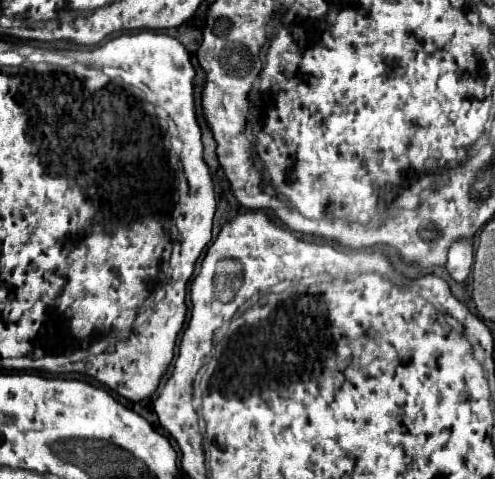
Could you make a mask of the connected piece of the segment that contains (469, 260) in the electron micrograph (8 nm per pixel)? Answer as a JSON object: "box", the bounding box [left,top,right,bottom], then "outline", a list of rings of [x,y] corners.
{"box":[446,239,474,281],"outline":[[[468,239],[454,241],[450,245],[448,261],[446,261],[446,269],[452,275],[452,279],[464,281],[470,275],[472,263],[474,263],[474,247],[472,247],[472,241],[468,241]]]}

